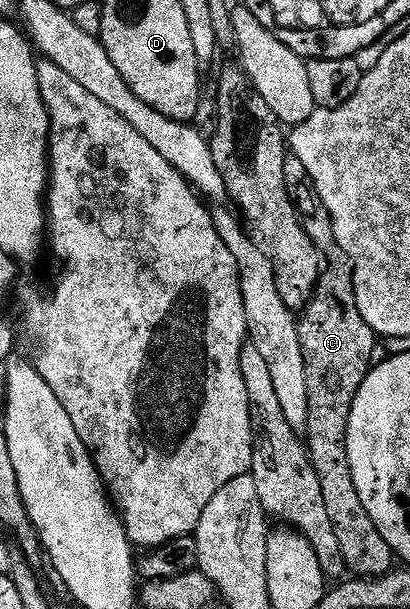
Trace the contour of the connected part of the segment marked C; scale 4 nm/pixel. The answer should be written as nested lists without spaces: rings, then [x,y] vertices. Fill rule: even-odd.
[[[288,154],[285,161],[285,185],[293,205],[303,220],[305,233],[323,256],[324,268],[311,301],[298,316],[301,357],[305,357],[305,386],[309,389],[309,417],[305,428],[305,448],[321,481],[321,497],[325,497],[325,510],[337,533],[337,545],[341,545],[341,557],[347,571],[361,579],[377,579],[393,567],[389,545],[373,525],[373,517],[365,513],[361,497],[357,497],[357,485],[353,485],[353,469],[347,452],[349,413],[357,397],[357,389],[371,372],[375,355],[375,330],[361,317],[357,309],[357,297],[353,289],[353,269],[345,249],[337,245],[337,233],[333,233],[333,221],[315,191],[315,182],[309,177],[309,169],[301,165],[296,155]]]

